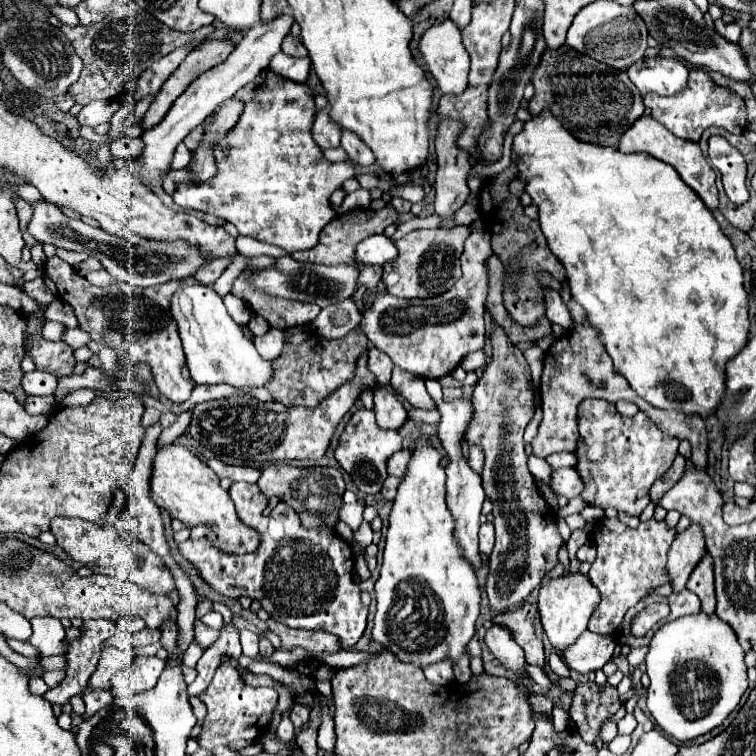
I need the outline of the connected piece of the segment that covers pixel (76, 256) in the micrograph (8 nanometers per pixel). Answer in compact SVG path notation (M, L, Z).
M57 249L57 257L67 261L69 265L79 265L81 261L85 261L85 253L75 253L75 251L65 251L65 249Z

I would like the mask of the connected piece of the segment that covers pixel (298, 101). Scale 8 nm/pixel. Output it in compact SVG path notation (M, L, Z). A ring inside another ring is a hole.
M265 69L257 75L255 81L239 89L235 97L245 103L245 111L235 129L215 147L219 167L217 175L199 186L190 186L190 183L185 182L176 183L172 196L174 203L183 209L197 209L221 217L233 223L239 235L249 235L257 241L277 245L289 255L315 247L319 241L319 231L335 217L329 207L331 195L343 187L343 181L355 177L353 161L331 163L315 145L311 137L315 103L309 85L289 81Z

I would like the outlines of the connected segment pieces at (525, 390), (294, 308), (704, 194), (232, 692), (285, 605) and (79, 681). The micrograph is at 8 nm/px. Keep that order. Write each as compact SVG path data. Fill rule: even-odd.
M493 325L493 357L473 391L473 419L467 427L465 443L469 447L477 445L485 453L483 489L485 489L485 495L493 501L491 513L493 513L493 525L495 525L495 547L489 555L489 579L485 589L487 589L489 605L495 613L507 613L519 607L527 599L527 595L541 583L545 573L549 573L559 563L557 551L563 545L563 539L555 527L555 513L537 491L533 477L527 469L523 431L531 421L531 417L533 417L533 391L531 391L529 363L525 361L523 353L507 339L503 329Z
M239 275L237 281L233 283L233 291L237 297L241 297L243 301L249 303L249 307L263 315L269 325L273 327L297 327L297 325L305 325L311 323L317 313L319 307L313 303L301 303L301 301L287 301L287 299L277 299L277 297L267 297L263 293L253 291L253 287L249 287L245 283L245 275Z
M641 115L621 137L619 141L619 151L621 153L649 153L651 157L669 163L671 167L675 167L675 171L679 173L679 177L703 199L703 203L709 209L717 207L717 187L715 187L715 171L711 169L711 165L705 161L699 143L695 141L681 141L681 137L673 137L673 133L669 133L669 129L665 129L665 125L661 125L657 119L653 119L651 115Z
M221 663L217 667L213 681L199 697L207 705L207 719L205 719L205 725L201 727L201 735L197 739L199 747L205 747L205 749L213 749L217 745L231 743L237 739L255 739L257 735L261 735L269 727L271 713L277 705L277 691L275 689L247 685L239 677L235 667L231 667L229 663Z
M235 481L229 495L237 507L239 519L259 531L259 549L249 555L229 555L221 553L215 545L209 545L209 537L201 537L179 543L183 557L189 559L203 581L223 597L239 599L245 595L257 599L275 621L287 627L323 629L337 635L343 649L353 647L365 631L367 607L361 603L359 587L351 575L351 545L327 527L303 529L297 513L283 501L279 501L271 515L265 517L263 509L267 507L267 499L259 493L257 485Z
M85 621L81 637L75 639L67 649L67 677L61 681L59 687L49 689L43 697L49 703L65 705L73 695L81 695L85 691L85 685L89 683L89 677L97 669L103 639L111 637L113 633L115 621Z

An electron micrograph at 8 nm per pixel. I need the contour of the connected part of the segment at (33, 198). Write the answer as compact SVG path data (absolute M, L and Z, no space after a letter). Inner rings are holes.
M18 184L16 187L19 196L30 205L41 202L43 200L43 197L42 195L40 195L40 192L30 184Z

